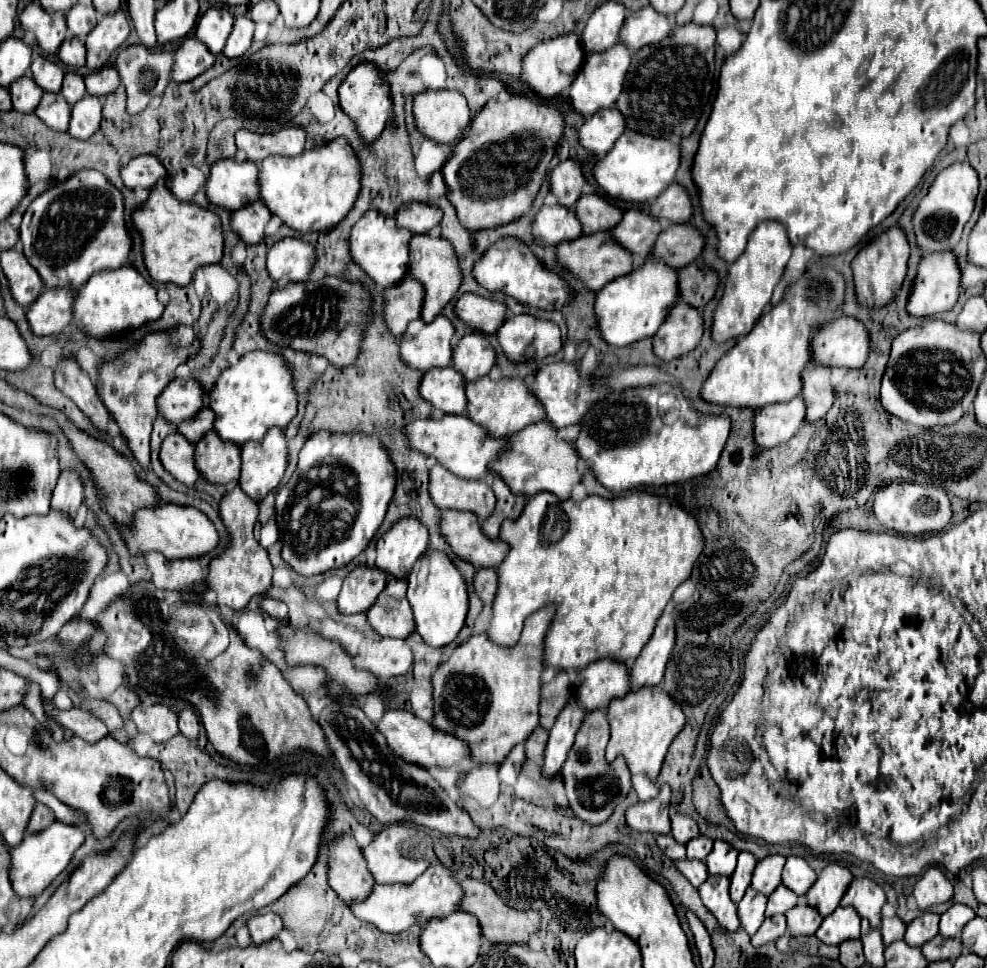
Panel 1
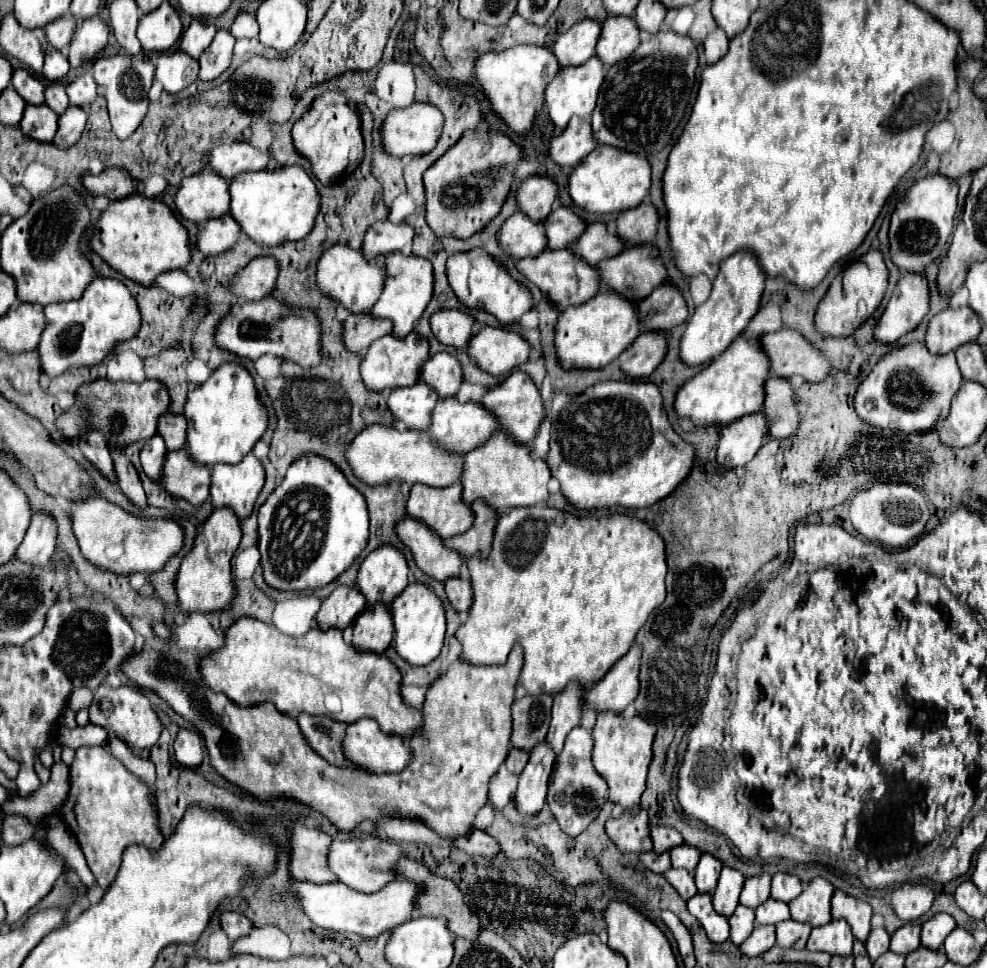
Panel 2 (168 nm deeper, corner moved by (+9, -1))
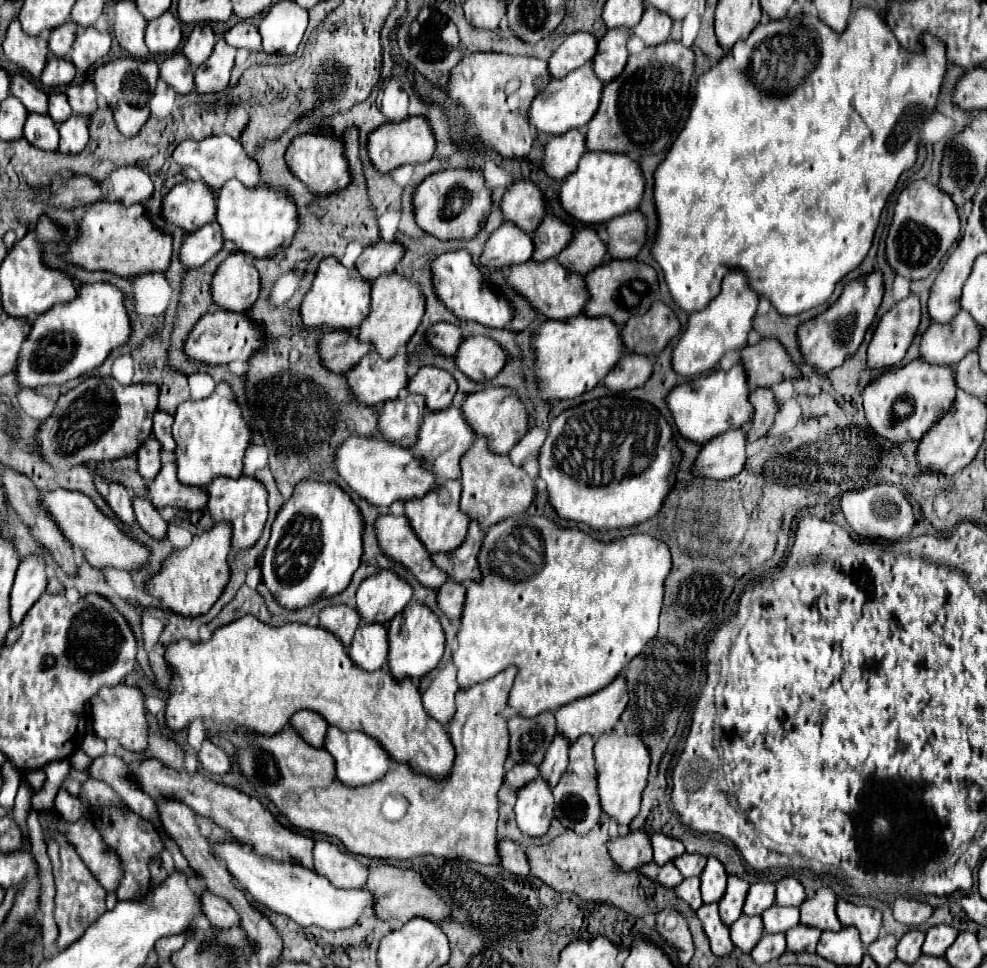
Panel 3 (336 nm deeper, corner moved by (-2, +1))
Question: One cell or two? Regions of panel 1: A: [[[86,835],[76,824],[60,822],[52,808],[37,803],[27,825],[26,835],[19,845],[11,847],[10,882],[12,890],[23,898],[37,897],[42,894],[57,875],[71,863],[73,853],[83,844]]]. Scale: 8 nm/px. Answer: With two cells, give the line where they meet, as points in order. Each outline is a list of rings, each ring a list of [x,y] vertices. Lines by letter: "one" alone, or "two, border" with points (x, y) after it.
A: two, border (56, 819), (38, 832), (26, 833)

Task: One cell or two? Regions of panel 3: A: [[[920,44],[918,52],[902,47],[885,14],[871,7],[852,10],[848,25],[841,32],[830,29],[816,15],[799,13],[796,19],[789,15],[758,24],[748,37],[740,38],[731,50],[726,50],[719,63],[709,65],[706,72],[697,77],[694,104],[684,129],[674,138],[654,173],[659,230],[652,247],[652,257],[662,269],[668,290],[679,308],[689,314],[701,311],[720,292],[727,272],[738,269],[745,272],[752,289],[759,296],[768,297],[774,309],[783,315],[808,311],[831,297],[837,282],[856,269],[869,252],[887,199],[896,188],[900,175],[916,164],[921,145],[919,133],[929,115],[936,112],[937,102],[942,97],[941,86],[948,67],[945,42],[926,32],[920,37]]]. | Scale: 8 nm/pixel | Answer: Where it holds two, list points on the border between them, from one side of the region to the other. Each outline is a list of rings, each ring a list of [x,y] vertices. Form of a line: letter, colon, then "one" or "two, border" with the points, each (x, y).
A: one

